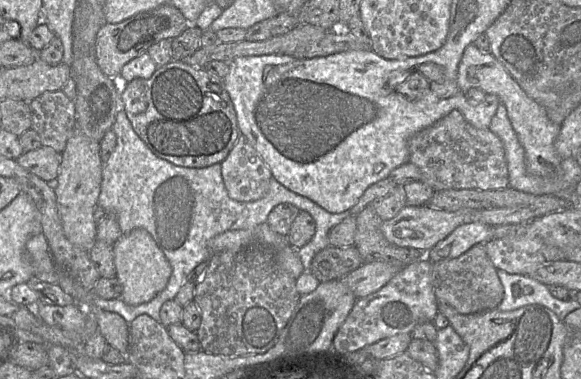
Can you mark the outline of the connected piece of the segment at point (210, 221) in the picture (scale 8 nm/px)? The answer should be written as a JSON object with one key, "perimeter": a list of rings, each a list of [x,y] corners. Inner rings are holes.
{"perimeter":[[[124,109],[119,110],[111,128],[116,134],[116,146],[108,160],[102,163],[101,191],[98,206],[106,213],[114,212],[122,234],[135,228],[143,228],[150,233],[171,264],[172,273],[165,289],[151,301],[131,306],[121,298],[103,299],[94,291],[93,304],[103,310],[114,312],[129,324],[139,315],[147,314],[161,322],[160,309],[169,300],[175,299],[178,291],[190,273],[211,254],[208,241],[218,234],[230,230],[250,229],[267,222],[269,213],[281,203],[290,203],[302,211],[307,211],[314,219],[316,231],[312,239],[298,249],[305,271],[310,271],[313,257],[330,246],[329,231],[351,216],[350,210],[330,213],[307,197],[296,194],[281,185],[273,176],[264,197],[251,202],[239,202],[229,197],[225,188],[221,163],[205,168],[187,168],[174,165],[156,156],[134,131]]]}

